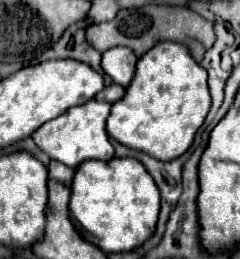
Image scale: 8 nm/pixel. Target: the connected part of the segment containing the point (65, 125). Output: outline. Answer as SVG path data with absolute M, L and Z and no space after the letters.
M91 99L83 105L67 109L63 115L47 121L31 137L39 145L39 149L43 149L51 159L61 161L73 169L79 163L83 163L85 159L109 161L113 157L113 145L111 145L109 135L105 131L105 119L109 117L109 109L111 109L111 105L107 101Z

